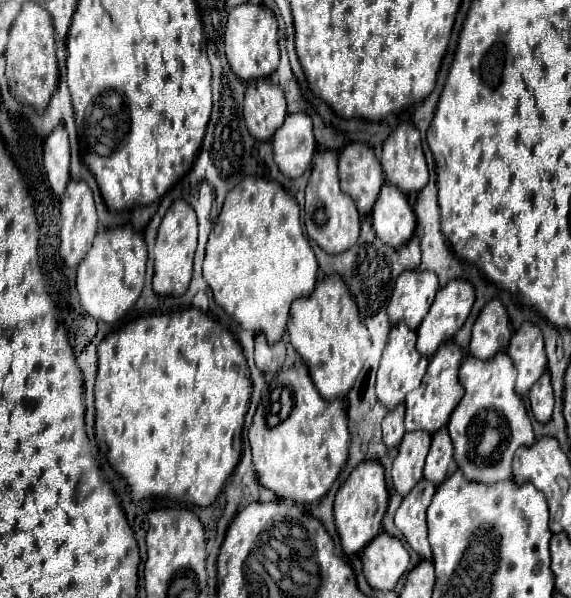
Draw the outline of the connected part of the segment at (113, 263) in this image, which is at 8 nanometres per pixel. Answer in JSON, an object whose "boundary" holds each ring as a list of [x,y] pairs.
{"boundary":[[[132,226],[106,230],[106,232],[96,236],[94,246],[92,246],[86,262],[82,262],[78,266],[76,290],[78,290],[78,296],[80,296],[80,304],[96,320],[116,322],[118,318],[122,318],[136,304],[136,300],[138,300],[138,296],[144,288],[144,272],[146,272],[146,242],[144,242],[144,236],[140,232],[134,232]]]}

